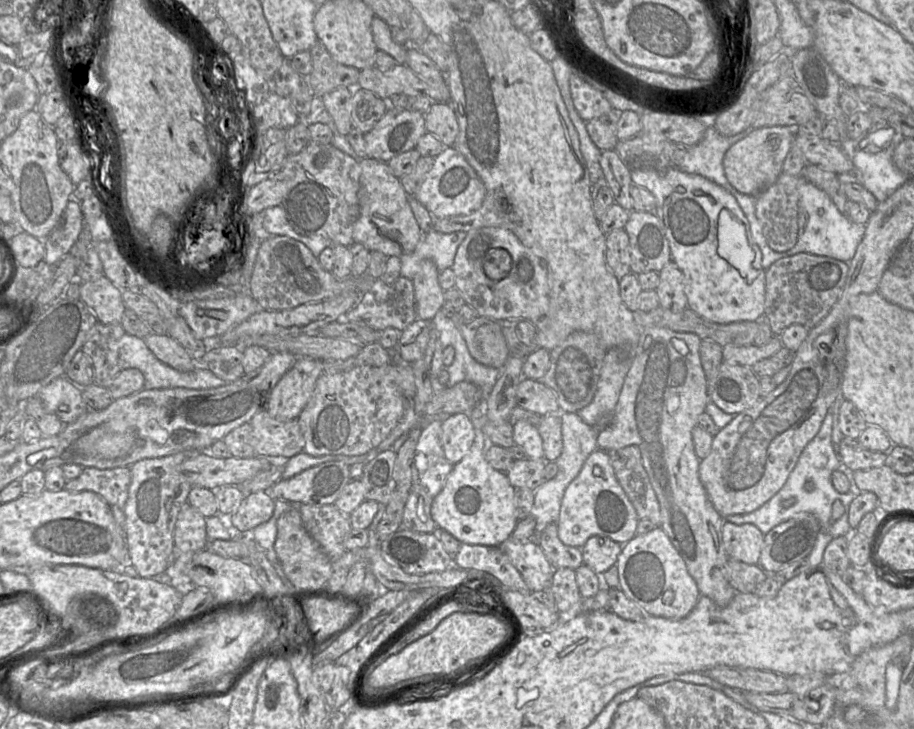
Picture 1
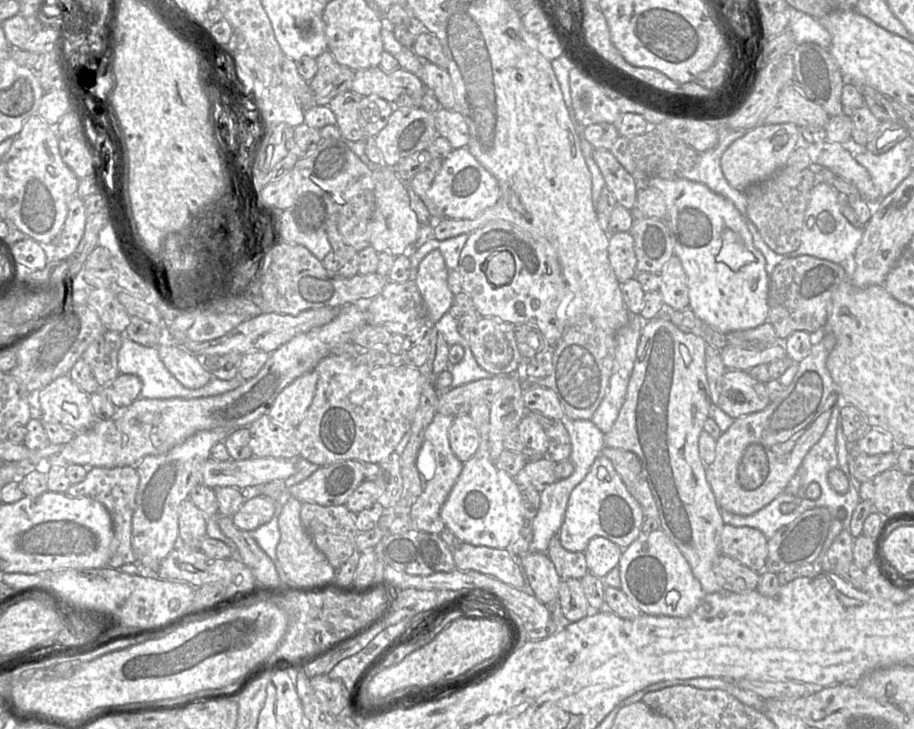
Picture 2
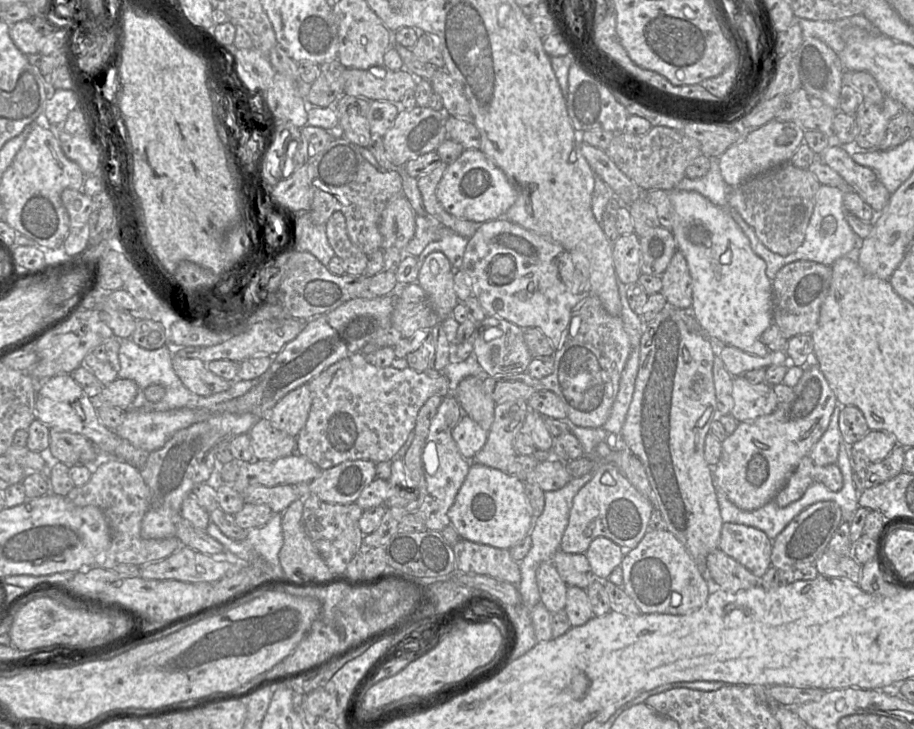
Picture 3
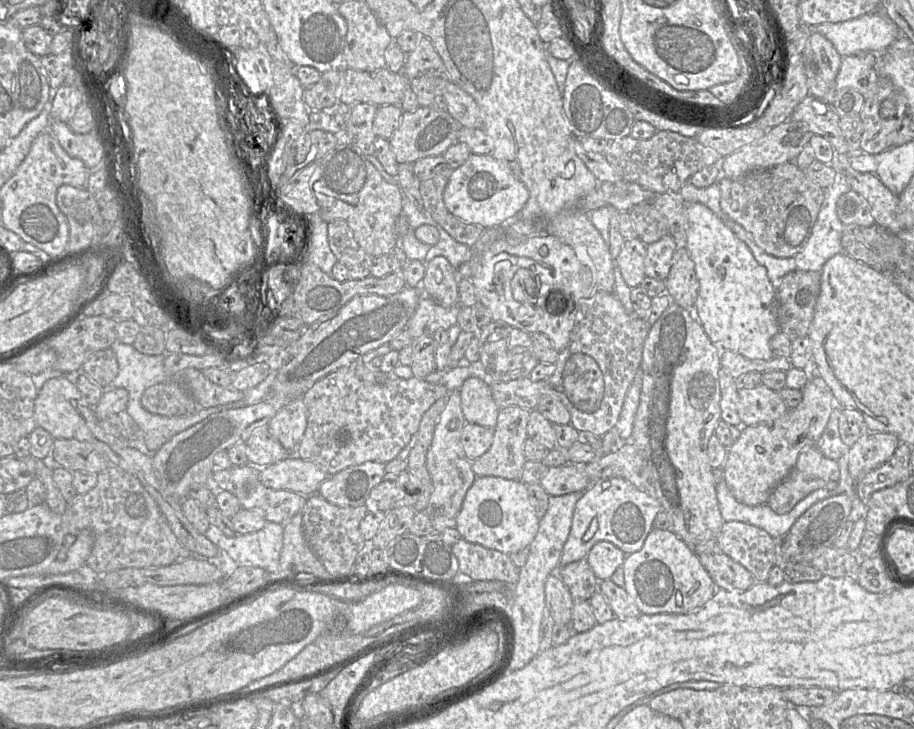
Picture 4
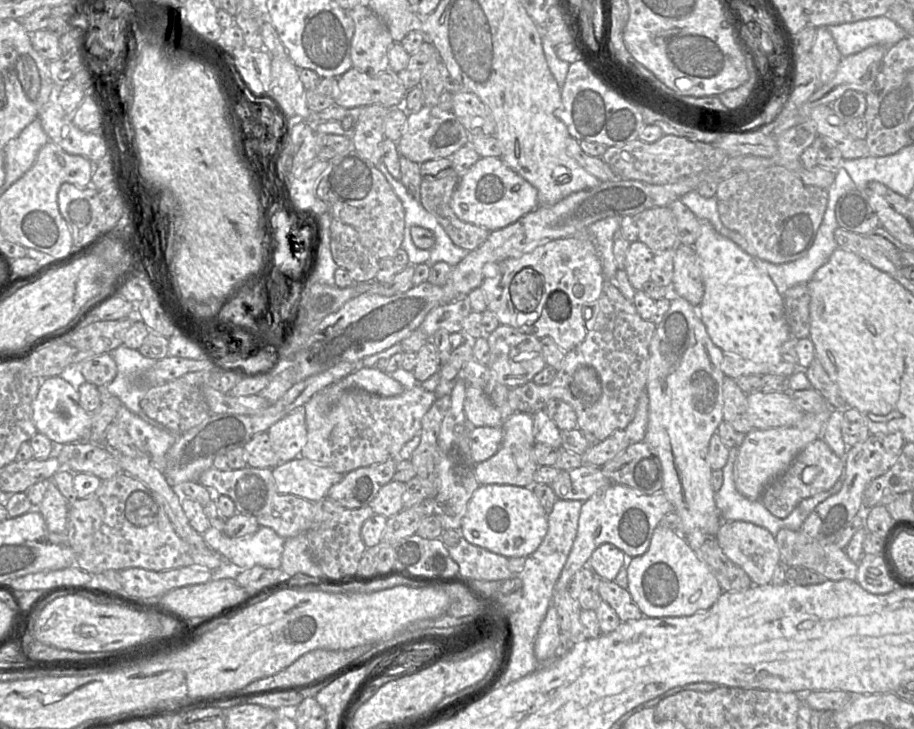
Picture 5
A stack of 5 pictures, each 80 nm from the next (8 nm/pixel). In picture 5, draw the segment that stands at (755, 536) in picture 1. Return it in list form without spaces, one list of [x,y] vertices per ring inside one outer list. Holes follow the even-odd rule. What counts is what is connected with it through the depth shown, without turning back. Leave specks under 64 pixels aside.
[[[722,521],[716,539],[724,554],[747,573],[752,585],[771,583],[773,572],[780,564],[780,555],[775,536],[766,528],[746,521]]]

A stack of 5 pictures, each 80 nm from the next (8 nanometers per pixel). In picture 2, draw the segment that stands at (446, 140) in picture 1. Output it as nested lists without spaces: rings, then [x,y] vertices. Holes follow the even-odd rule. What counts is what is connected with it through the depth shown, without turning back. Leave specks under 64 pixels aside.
[[[441,107],[434,115],[438,134],[447,139],[453,149],[467,147],[469,129],[459,112]]]

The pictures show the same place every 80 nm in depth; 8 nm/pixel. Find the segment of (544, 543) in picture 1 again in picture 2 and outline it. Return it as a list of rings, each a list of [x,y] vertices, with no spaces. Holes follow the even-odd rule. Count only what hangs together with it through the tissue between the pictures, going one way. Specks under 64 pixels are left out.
[[[558,535],[553,536],[546,551],[556,572],[562,579],[580,580],[588,573],[584,552],[570,552],[562,547]]]

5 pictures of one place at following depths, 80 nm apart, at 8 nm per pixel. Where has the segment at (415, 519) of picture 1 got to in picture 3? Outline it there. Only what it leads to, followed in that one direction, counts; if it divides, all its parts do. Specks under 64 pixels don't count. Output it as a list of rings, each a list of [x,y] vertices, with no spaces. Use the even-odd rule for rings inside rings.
[[[454,395],[442,399],[433,418],[426,444],[422,453],[423,474],[426,480],[426,495],[418,509],[424,516],[426,529],[441,532],[450,525],[448,511],[455,501],[470,468],[470,461],[465,459],[452,437],[452,430],[462,418],[464,412]]]

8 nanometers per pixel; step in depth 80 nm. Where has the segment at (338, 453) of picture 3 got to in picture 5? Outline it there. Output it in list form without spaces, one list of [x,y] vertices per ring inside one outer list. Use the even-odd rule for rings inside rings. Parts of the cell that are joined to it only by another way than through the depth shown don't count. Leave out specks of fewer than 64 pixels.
[[[337,382],[333,383],[313,395],[304,405],[307,442],[300,456],[342,475],[361,467],[397,459],[402,447],[420,431],[421,420],[436,399],[434,392],[425,390],[420,384],[405,389],[400,395],[383,397],[364,390],[341,389]]]

